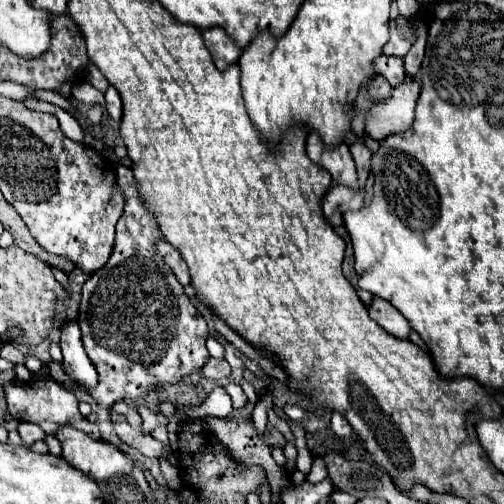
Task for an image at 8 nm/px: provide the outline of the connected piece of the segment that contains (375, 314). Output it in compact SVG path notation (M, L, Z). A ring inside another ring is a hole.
M373 296L371 304L367 306L367 312L369 312L371 320L381 324L381 328L385 328L389 334L393 334L397 338L409 338L409 332L411 332L409 322L387 300Z

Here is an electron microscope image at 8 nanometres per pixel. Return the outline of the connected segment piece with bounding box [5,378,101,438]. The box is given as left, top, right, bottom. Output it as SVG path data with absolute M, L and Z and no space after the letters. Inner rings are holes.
M43 378L43 380L37 380L37 382L27 382L27 384L19 384L19 382L17 384L5 384L5 398L7 398L9 414L15 420L33 422L33 424L41 426L45 430L45 434L55 434L57 426L71 424L77 430L83 430L83 432L91 434L93 438L101 438L97 426L81 416L81 412L77 408L75 394L71 390L63 388L61 384L57 384L51 378Z

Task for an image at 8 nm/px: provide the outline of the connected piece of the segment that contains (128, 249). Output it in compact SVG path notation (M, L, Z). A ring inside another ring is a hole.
M117 166L115 172L117 172L117 184L125 196L125 212L115 228L115 248L107 264L99 272L91 274L83 284L83 296L79 304L83 346L91 364L97 368L99 374L97 386L87 392L103 408L111 408L117 402L131 404L137 402L139 398L145 398L157 386L177 384L181 382L183 376L201 370L209 360L209 352L205 348L205 340L209 338L207 322L191 304L191 300L185 296L183 286L177 282L171 268L167 268L167 264L163 264L161 256L155 252L155 240L161 238L161 232L155 224L155 218L145 210L141 210L141 206L135 206L141 204L141 200L133 172L127 166ZM129 216L135 216L137 220L129 222Z

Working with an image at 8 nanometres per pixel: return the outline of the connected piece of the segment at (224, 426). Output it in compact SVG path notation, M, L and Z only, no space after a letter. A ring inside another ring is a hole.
M207 416L205 418L209 430L217 436L217 440L229 450L229 454L235 456L235 460L251 466L259 464L267 472L267 480L271 484L271 492L275 496L281 494L285 480L283 470L275 464L271 458L271 450L267 442L255 432L251 418L217 418Z

